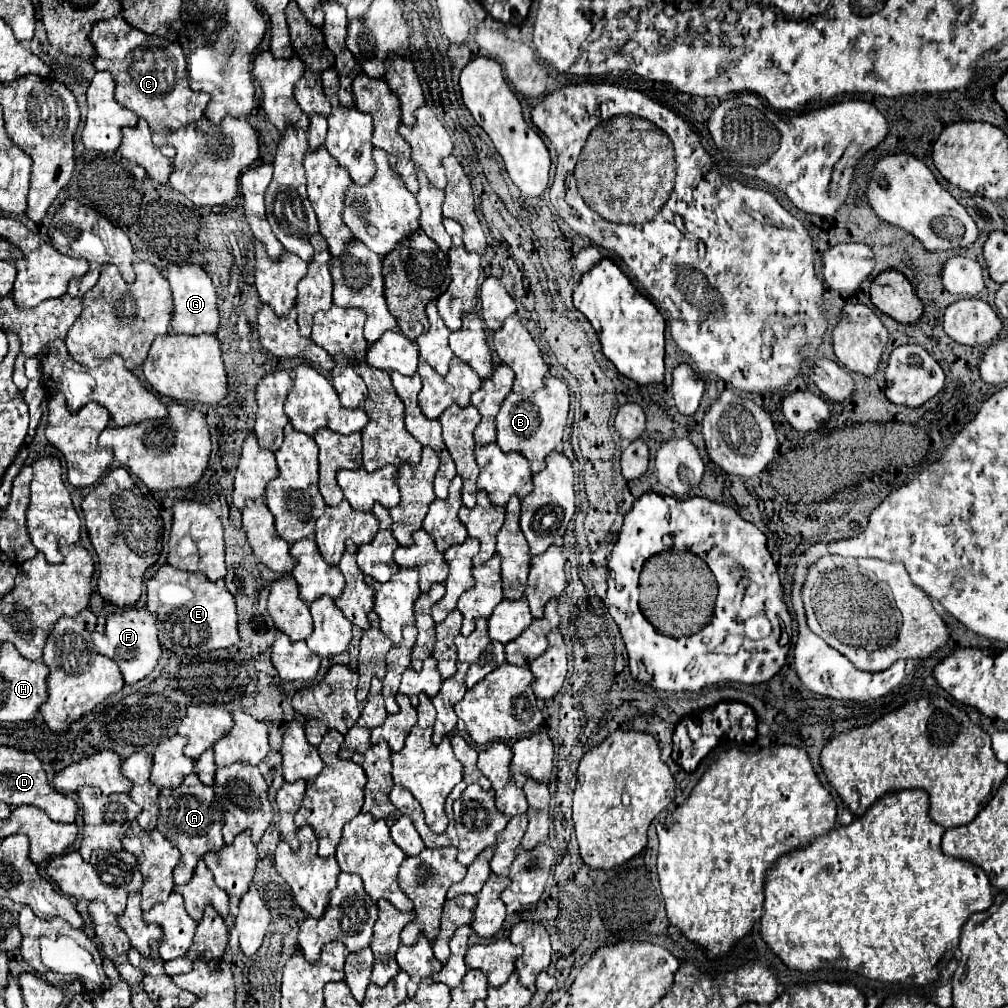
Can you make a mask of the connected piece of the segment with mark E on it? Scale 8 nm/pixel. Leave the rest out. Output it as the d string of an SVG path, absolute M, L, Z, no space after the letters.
M169 564L161 566L155 578L147 582L147 610L161 618L159 640L175 654L195 656L239 642L233 594L225 586L209 582L201 572L181 572Z

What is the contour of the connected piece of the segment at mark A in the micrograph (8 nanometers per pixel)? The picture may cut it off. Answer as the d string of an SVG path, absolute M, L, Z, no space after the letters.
M189 774L185 782L179 786L179 790L161 790L159 798L159 822L157 830L169 838L173 846L179 848L181 860L175 866L175 884L187 884L193 878L197 860L203 858L207 852L219 852L225 848L221 828L223 828L223 810L215 802L213 788L205 786L195 774Z

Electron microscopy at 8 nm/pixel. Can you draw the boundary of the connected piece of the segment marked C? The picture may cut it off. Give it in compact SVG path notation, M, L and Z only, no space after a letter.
M123 18L99 22L97 26L93 26L89 40L97 50L97 58L93 60L95 68L107 70L115 76L117 102L133 110L139 118L145 118L147 124L149 118L175 118L173 126L181 128L191 120L203 116L209 104L209 94L191 90L187 60L177 42L145 34L129 26Z

